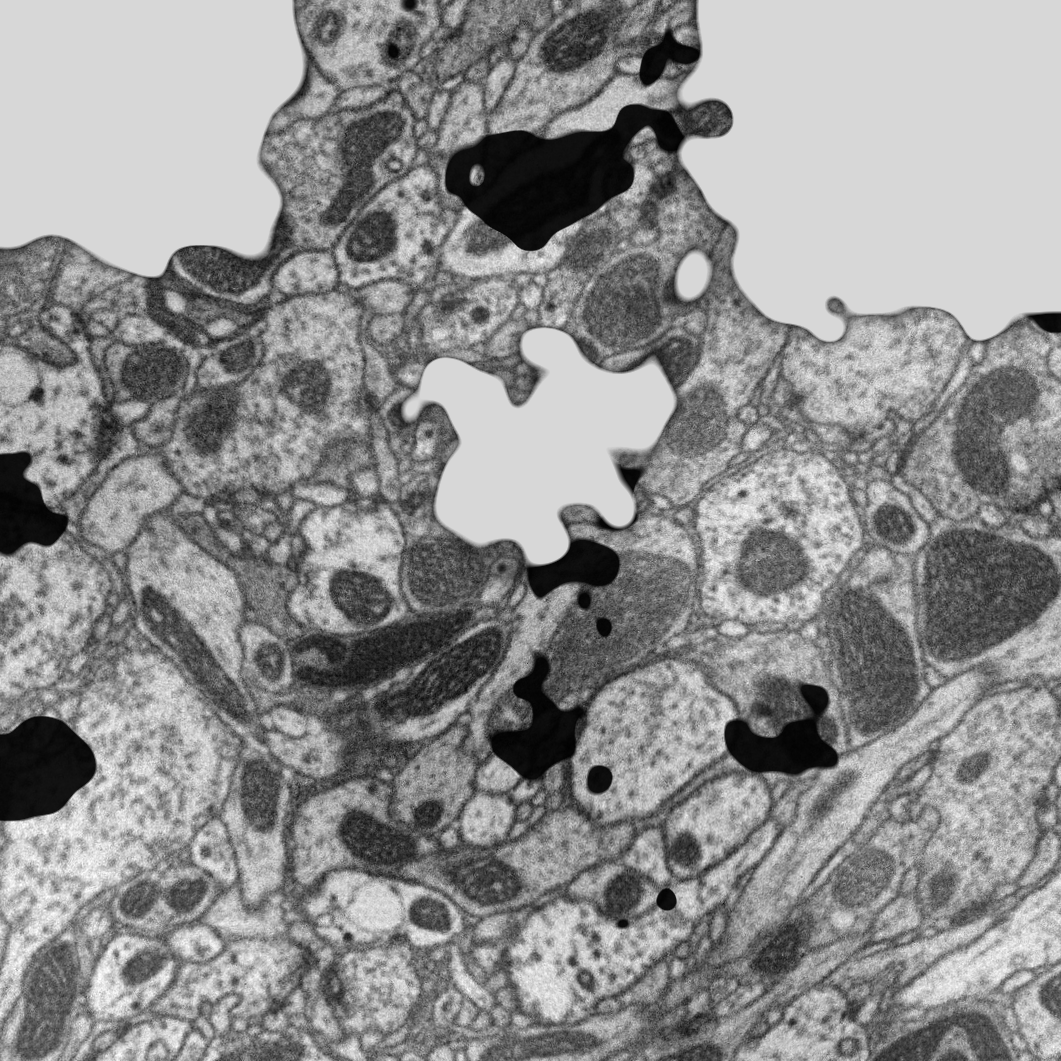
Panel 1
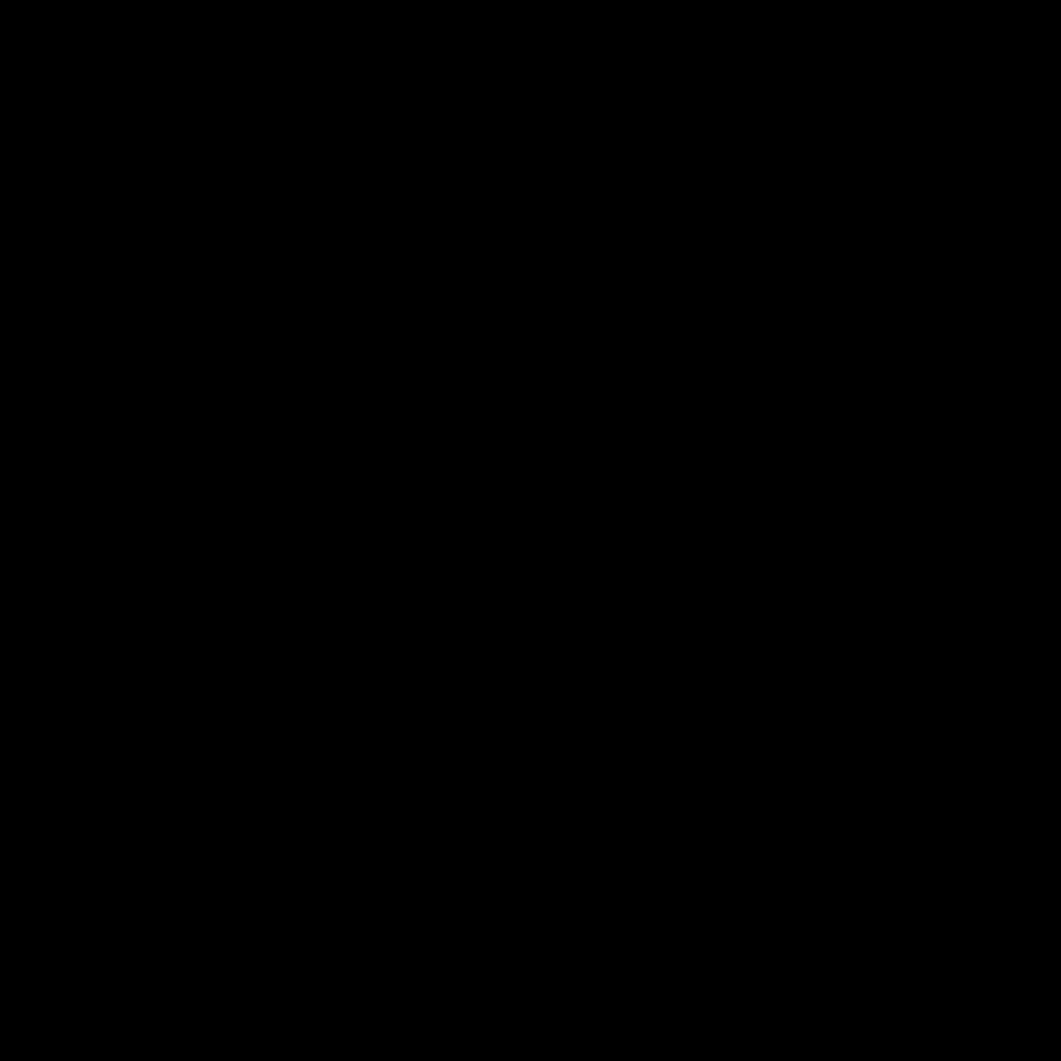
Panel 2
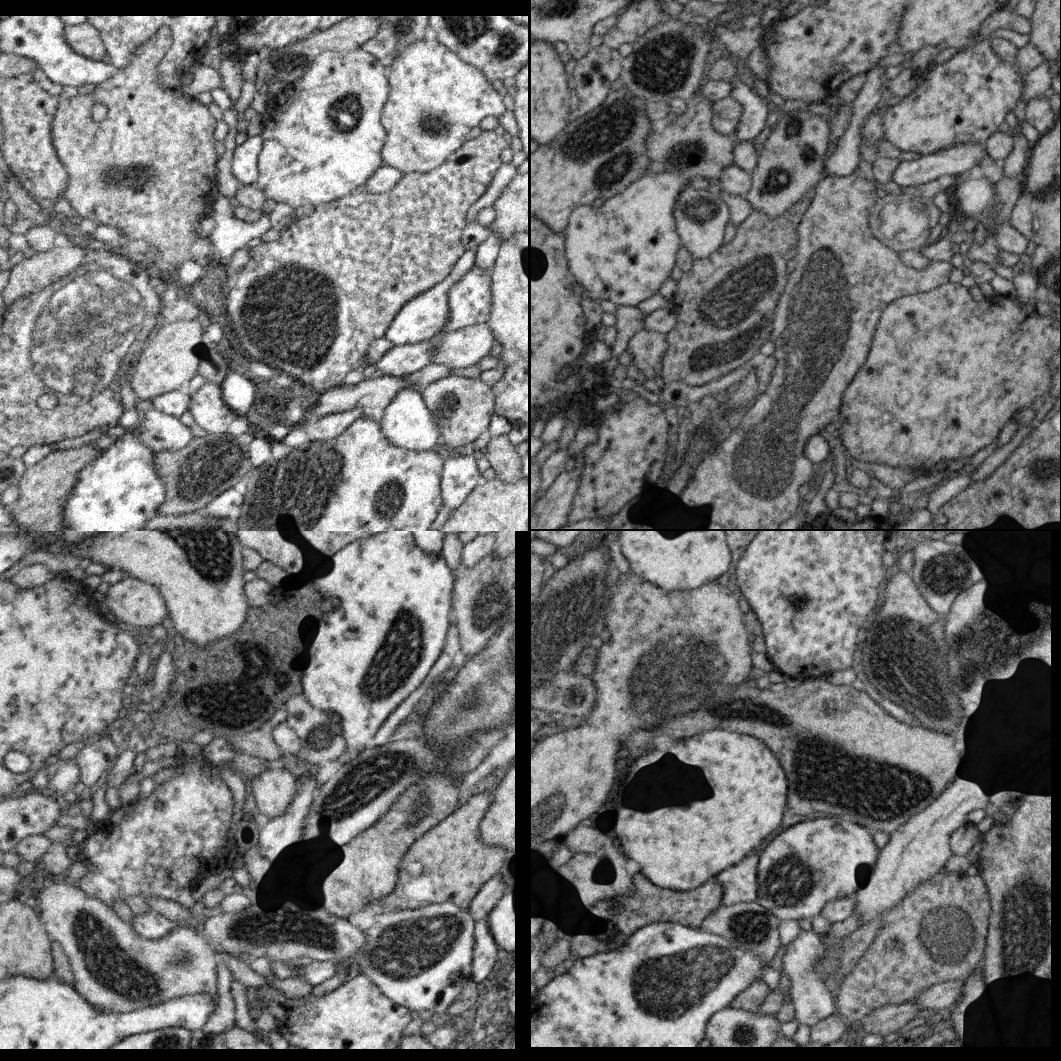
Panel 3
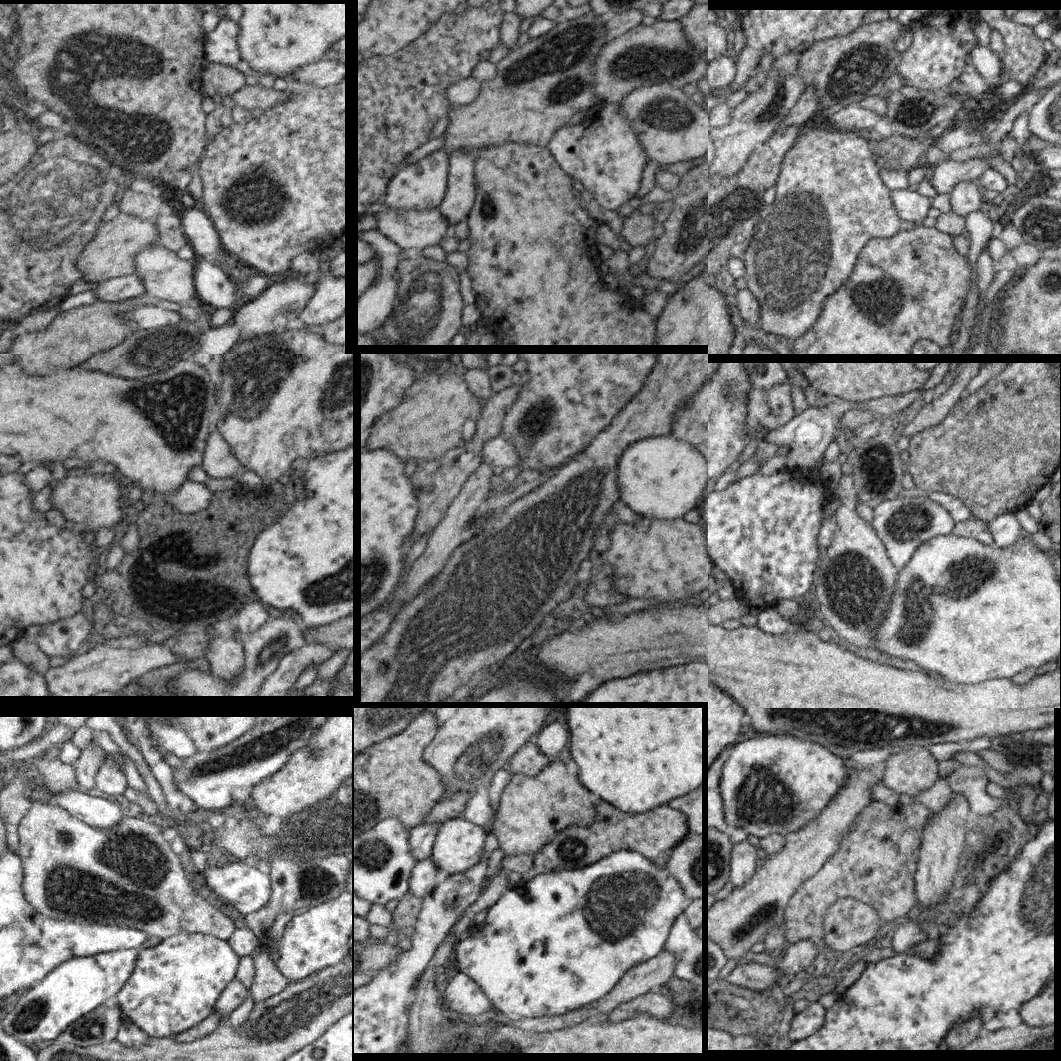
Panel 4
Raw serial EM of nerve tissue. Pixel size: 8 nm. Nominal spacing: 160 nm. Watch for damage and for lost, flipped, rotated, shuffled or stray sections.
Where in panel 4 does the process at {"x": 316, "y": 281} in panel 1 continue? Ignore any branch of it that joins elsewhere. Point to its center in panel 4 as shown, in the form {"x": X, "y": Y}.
{"x": 423, "y": 187}

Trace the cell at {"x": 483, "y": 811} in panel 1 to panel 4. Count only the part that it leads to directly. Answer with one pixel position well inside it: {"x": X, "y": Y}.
{"x": 459, "y": 847}

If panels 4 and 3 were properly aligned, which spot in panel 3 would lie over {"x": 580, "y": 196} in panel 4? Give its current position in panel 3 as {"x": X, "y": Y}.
{"x": 598, "y": 293}

